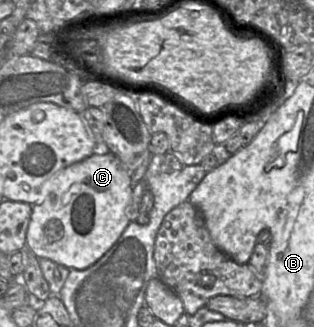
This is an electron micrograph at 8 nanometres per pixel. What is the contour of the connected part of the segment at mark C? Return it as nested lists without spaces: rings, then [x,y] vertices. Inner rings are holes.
[[[111,152],[94,153],[60,170],[43,184],[38,202],[32,205],[25,247],[29,247],[38,259],[49,259],[69,270],[87,269],[116,243],[126,229],[129,224],[127,207],[131,197],[132,180],[119,159]]]

